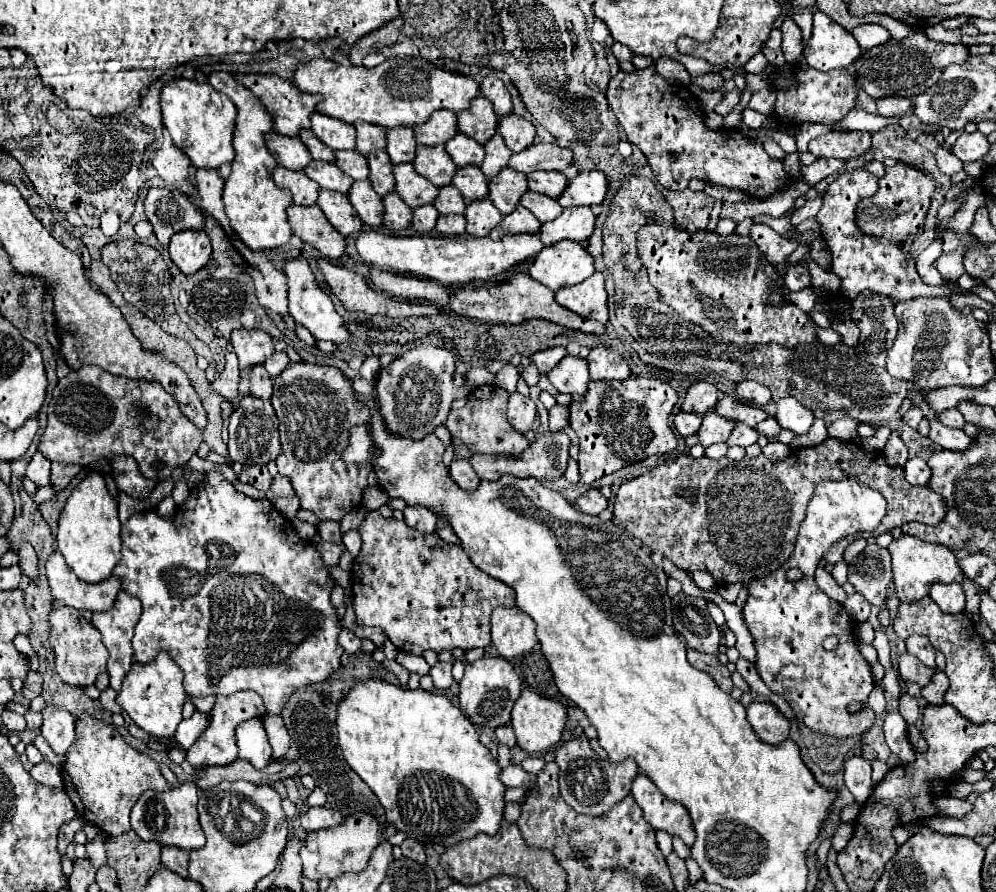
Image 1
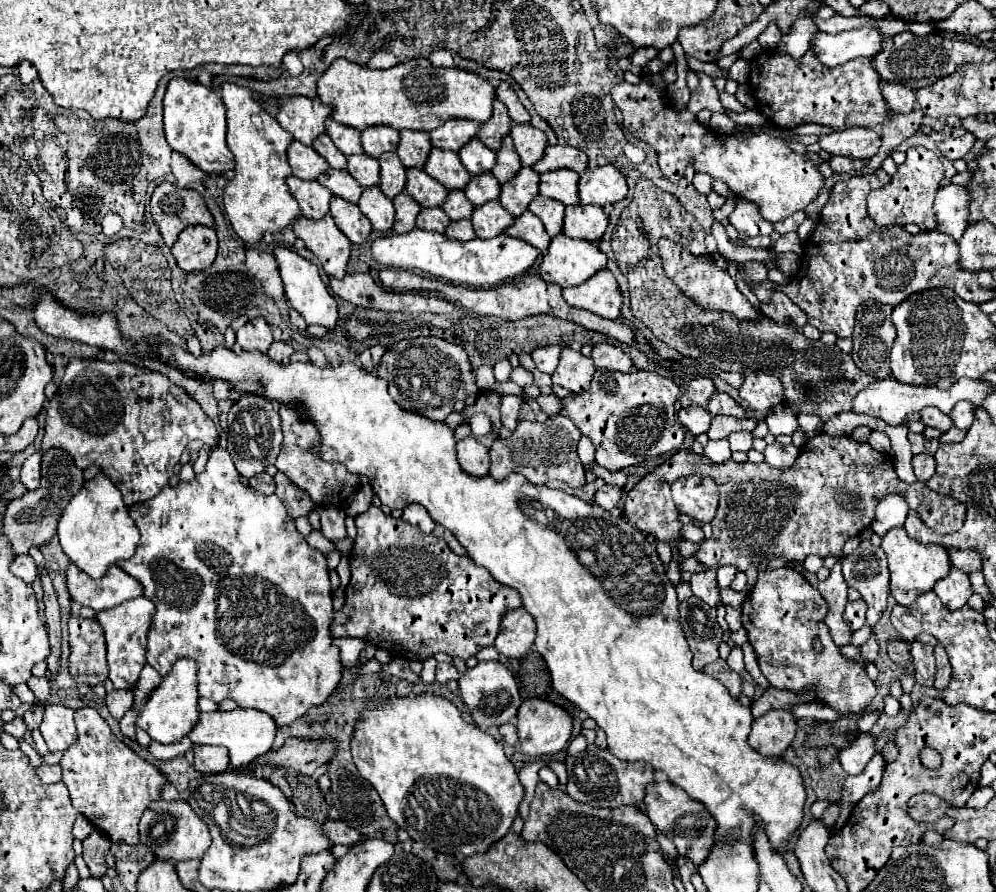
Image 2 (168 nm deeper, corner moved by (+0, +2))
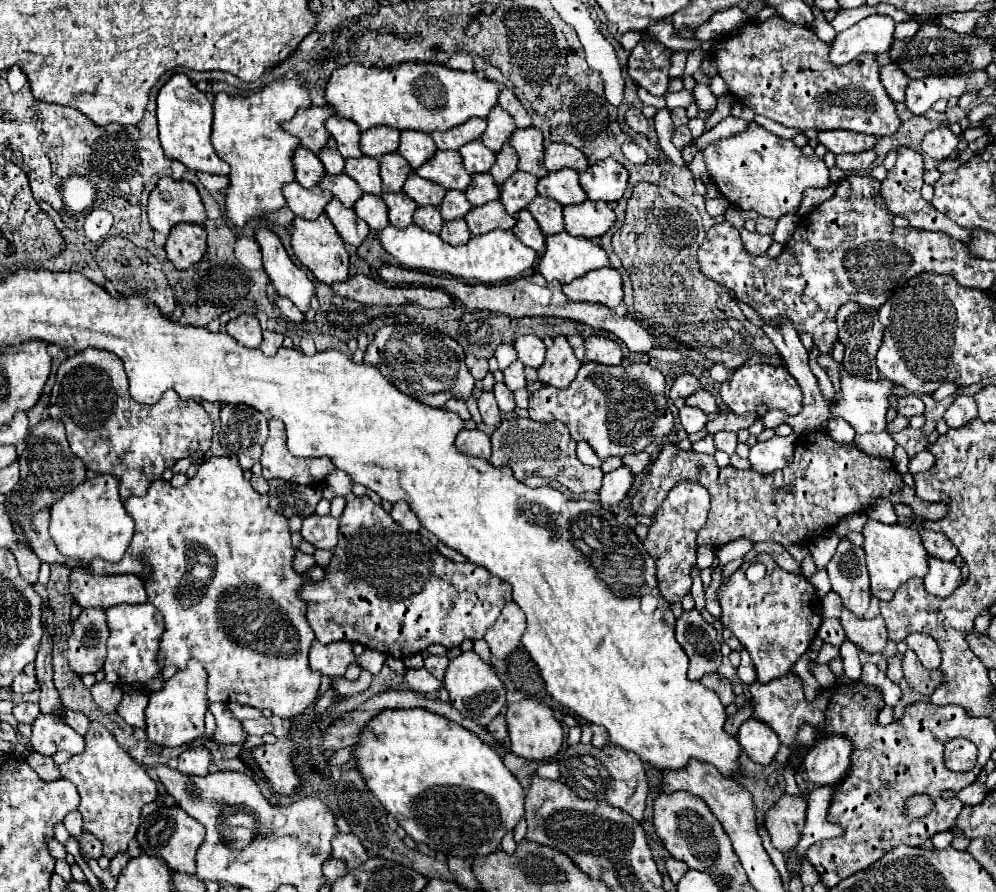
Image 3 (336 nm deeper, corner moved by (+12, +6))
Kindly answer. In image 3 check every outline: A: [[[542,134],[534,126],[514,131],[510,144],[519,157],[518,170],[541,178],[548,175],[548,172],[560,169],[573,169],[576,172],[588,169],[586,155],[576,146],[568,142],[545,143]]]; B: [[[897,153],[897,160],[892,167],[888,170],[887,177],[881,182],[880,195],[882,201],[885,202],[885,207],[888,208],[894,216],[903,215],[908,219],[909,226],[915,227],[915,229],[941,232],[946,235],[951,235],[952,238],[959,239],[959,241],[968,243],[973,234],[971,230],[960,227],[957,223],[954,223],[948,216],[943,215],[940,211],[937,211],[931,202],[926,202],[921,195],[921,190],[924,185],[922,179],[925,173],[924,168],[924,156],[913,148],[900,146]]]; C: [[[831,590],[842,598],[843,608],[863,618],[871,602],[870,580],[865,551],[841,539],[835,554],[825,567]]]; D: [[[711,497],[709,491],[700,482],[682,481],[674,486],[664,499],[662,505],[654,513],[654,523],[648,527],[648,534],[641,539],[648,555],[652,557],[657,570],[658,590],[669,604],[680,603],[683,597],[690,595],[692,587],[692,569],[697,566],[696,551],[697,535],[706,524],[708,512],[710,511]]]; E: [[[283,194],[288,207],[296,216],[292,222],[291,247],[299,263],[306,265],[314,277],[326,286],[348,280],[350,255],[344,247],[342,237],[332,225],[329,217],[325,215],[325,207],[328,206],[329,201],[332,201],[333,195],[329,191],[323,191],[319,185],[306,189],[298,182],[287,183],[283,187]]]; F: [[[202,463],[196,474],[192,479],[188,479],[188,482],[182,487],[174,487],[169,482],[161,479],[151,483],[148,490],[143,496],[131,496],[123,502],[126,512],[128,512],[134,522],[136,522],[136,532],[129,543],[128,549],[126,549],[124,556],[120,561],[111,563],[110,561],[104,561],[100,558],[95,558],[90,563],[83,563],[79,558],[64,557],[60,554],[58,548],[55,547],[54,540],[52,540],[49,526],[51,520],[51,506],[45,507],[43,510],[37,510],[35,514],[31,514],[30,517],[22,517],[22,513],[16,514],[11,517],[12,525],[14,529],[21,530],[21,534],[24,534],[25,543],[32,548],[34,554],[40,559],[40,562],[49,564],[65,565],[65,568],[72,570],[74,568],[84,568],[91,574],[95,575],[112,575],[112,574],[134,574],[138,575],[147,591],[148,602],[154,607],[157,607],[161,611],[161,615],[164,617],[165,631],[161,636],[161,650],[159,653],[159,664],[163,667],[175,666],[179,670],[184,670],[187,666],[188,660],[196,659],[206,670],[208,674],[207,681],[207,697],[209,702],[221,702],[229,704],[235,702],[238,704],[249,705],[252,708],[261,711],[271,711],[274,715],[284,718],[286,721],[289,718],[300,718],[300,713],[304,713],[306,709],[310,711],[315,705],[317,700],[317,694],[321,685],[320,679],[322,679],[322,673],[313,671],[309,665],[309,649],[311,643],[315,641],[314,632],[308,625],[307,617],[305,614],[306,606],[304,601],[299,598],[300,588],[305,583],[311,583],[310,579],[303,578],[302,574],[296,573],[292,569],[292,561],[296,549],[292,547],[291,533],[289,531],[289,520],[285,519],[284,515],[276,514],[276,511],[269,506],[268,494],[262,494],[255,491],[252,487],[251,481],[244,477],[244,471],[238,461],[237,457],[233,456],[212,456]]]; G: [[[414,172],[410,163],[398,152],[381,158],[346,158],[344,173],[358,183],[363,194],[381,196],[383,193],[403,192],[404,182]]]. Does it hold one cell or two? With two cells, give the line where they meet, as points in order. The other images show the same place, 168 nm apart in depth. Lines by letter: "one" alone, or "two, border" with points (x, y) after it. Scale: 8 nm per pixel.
A: two, border (546, 143), (544, 145), (542, 161), (543, 166), (548, 171)
B: one
C: one
D: one
E: two, border (324, 214), (320, 214), (315, 219), (296, 216)
F: one
G: two, border (379, 158), (379, 176), (383, 192)

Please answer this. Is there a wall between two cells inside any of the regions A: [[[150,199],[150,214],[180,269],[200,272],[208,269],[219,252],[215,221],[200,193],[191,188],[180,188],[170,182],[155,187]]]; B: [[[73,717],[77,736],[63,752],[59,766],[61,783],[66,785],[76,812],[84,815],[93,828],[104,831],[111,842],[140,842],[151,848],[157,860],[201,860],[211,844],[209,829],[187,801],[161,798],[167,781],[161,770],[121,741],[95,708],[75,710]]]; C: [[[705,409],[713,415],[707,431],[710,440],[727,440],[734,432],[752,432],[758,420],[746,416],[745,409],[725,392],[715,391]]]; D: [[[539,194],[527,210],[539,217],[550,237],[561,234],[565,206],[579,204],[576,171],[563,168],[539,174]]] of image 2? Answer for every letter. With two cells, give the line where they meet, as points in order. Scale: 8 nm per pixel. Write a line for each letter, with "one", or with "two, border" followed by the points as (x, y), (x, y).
A: two, border (212, 228), (201, 224), (187, 226), (177, 236), (171, 248)
B: two, border (161, 798), (152, 800), (143, 810), (138, 821), (139, 841)
C: two, border (713, 416), (729, 415), (745, 416)
D: two, border (538, 194), (559, 200), (565, 205)

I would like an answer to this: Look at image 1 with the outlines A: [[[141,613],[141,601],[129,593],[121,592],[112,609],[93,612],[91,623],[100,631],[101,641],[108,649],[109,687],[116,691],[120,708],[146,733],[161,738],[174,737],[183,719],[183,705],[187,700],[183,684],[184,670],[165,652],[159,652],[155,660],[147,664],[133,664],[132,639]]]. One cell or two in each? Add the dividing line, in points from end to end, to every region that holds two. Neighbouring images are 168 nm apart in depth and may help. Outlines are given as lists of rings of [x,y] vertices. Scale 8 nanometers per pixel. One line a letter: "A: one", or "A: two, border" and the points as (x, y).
A: two, border (133, 664), (124, 677), (118, 693)

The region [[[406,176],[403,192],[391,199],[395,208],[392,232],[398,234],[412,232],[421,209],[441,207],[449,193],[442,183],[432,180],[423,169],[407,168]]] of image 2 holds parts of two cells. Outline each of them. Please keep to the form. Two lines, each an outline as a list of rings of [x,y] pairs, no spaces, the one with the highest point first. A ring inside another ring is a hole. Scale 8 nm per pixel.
[[[407,168],[406,192],[420,207],[434,208],[441,207],[448,196],[449,190],[442,186],[442,183],[432,180],[430,175],[423,169]]]
[[[400,192],[394,199],[391,199],[395,208],[395,219],[392,226],[392,232],[404,234],[412,232],[416,228],[415,221],[418,213],[423,207],[420,207],[410,195],[406,192]]]

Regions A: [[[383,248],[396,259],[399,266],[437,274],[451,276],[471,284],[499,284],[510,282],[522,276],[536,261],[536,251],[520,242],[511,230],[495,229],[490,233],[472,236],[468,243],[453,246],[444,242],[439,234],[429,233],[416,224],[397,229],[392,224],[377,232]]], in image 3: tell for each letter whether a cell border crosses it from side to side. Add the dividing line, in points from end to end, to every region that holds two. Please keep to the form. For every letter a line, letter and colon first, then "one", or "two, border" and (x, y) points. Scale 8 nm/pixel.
A: one

